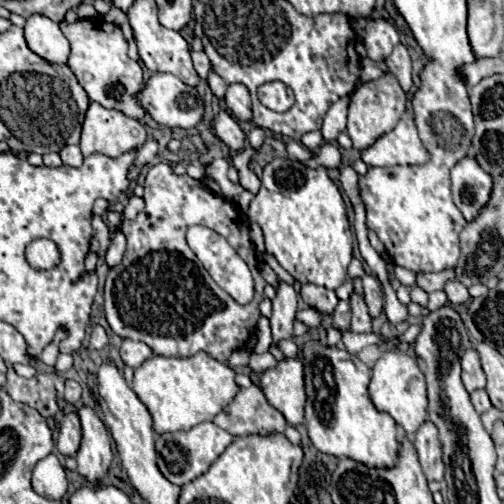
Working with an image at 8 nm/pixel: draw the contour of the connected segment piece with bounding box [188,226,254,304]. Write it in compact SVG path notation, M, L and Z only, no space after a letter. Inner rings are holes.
M192 226L192 228L188 228L188 246L194 250L194 254L204 264L204 268L214 278L214 282L222 290L226 290L238 304L248 304L254 298L254 280L252 280L250 268L220 234L216 234L210 228L204 228L204 226Z

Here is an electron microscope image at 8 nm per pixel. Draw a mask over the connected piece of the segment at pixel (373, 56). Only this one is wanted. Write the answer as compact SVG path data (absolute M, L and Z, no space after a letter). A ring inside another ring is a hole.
M354 18L352 26L358 36L364 38L364 48L368 58L374 62L382 62L390 56L394 46L398 44L398 32L386 20L368 20L368 18Z

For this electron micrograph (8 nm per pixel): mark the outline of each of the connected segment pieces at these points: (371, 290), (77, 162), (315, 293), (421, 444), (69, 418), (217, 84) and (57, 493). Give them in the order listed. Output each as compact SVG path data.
M364 274L362 282L364 282L364 300L368 304L368 312L372 318L378 318L382 312L382 306L384 306L382 286L380 286L378 278L370 276L370 274Z
M64 146L60 150L60 158L66 166L74 166L74 168L82 166L82 152L78 146Z
M304 284L302 286L302 298L306 304L316 308L320 314L332 314L336 304L338 304L338 298L332 290L320 288L316 284Z
M426 420L416 436L414 436L414 448L418 452L420 466L426 474L428 480L442 482L444 480L444 462L442 462L442 448L440 448L440 438L436 432L436 426Z
M66 414L62 418L60 424L60 432L58 432L58 442L56 448L60 450L60 454L64 456L76 456L78 448L80 448L80 420L76 414Z
M210 70L210 74L208 74L208 86L210 86L210 90L212 90L212 94L216 98L224 98L224 92L226 92L228 84L214 70Z
M54 454L46 456L44 460L40 460L34 466L32 488L36 494L50 498L50 500L60 500L66 494L66 490L68 490L66 470Z

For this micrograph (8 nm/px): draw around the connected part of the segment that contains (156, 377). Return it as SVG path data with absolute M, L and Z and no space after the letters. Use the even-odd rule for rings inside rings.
M198 352L190 358L154 356L146 360L134 370L132 390L148 408L154 420L154 432L164 434L190 430L200 422L212 420L234 400L240 388L236 384L236 372L230 366L214 360L206 352Z

